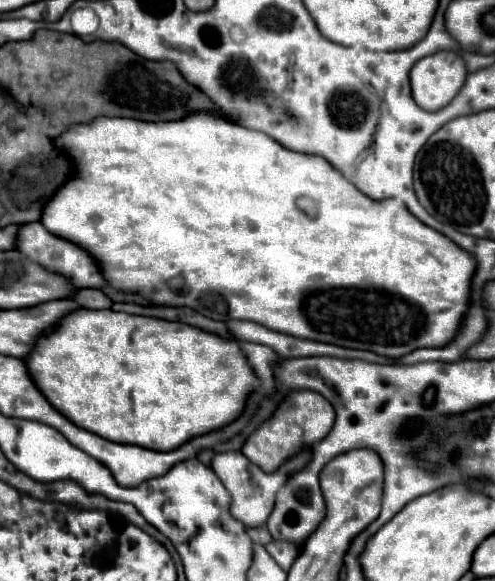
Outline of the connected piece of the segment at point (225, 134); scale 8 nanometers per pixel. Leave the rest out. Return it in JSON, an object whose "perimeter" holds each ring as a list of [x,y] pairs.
{"perimeter":[[[195,111],[195,115],[187,115],[187,119],[177,119],[169,123],[97,117],[91,123],[69,125],[59,137],[55,137],[55,147],[63,147],[63,151],[71,155],[75,172],[46,204],[40,222],[54,235],[85,249],[95,259],[99,273],[105,277],[109,287],[129,295],[137,293],[151,305],[189,307],[215,321],[253,321],[269,327],[271,331],[283,331],[285,335],[333,343],[349,349],[365,349],[385,357],[401,357],[421,347],[447,345],[455,337],[459,321],[469,307],[469,283],[475,271],[475,259],[471,253],[459,249],[445,235],[421,223],[407,211],[407,207],[399,199],[373,201],[369,197],[363,197],[363,193],[357,191],[325,159],[317,155],[289,151],[273,141],[269,135],[225,121],[223,117],[211,115],[209,111]]]}

